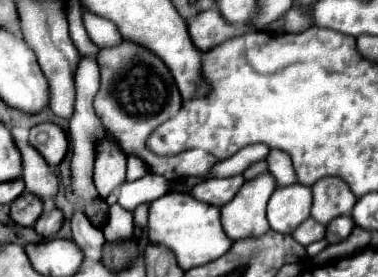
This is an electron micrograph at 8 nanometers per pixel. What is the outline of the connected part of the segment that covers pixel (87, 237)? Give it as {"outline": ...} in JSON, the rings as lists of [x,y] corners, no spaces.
{"outline":[[[77,209],[73,213],[71,231],[73,231],[73,241],[79,245],[79,249],[83,251],[83,255],[89,257],[89,259],[99,261],[101,259],[101,247],[105,243],[105,237],[103,237],[103,233],[99,229],[95,229],[89,223],[87,215],[81,209]]]}

